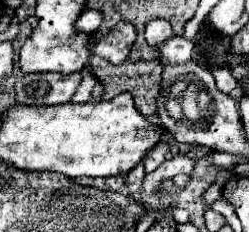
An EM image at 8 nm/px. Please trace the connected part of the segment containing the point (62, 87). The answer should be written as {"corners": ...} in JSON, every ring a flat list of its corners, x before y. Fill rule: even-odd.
{"corners":[[26,74,16,82,16,100,20,104,50,106,72,100,82,74]]}

